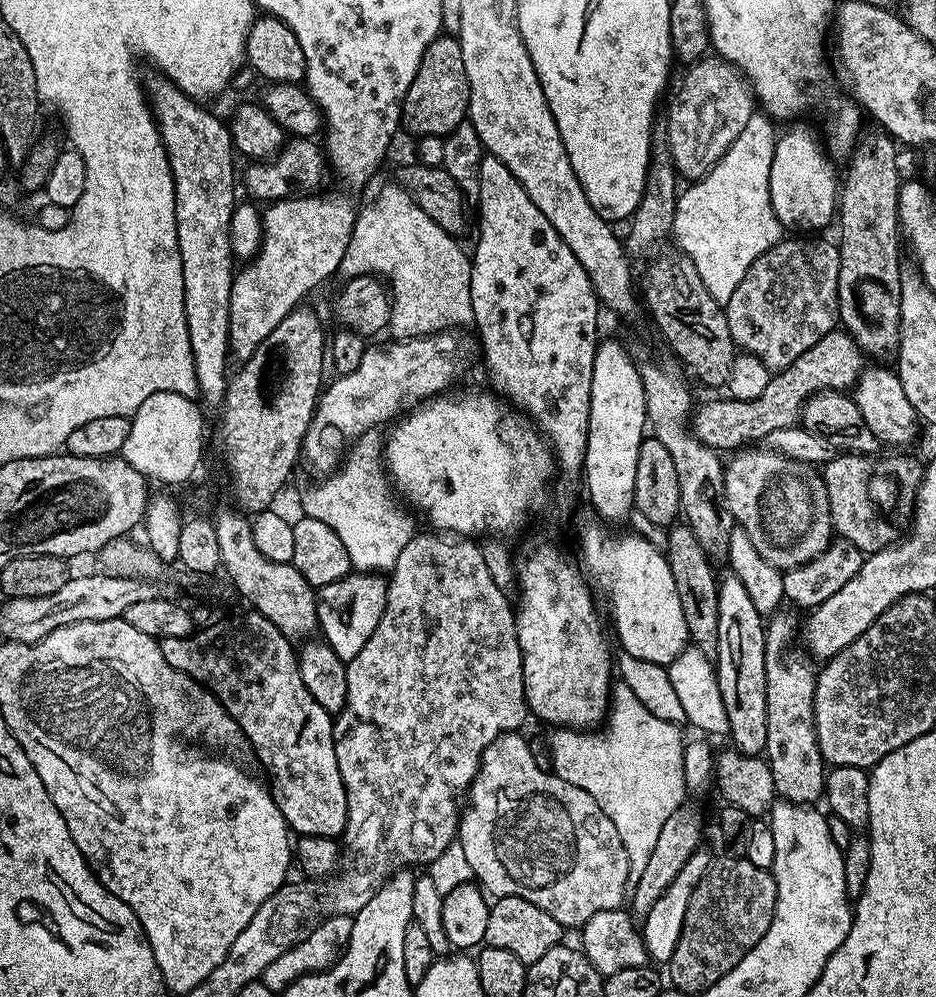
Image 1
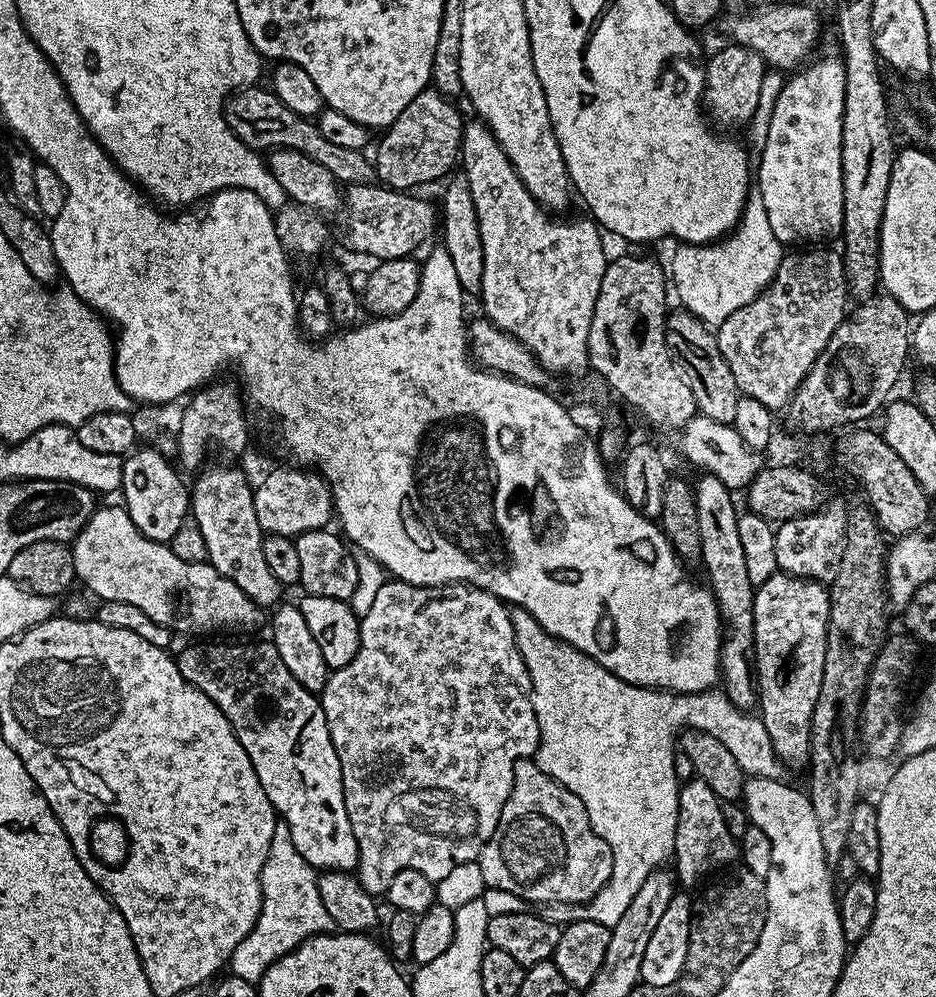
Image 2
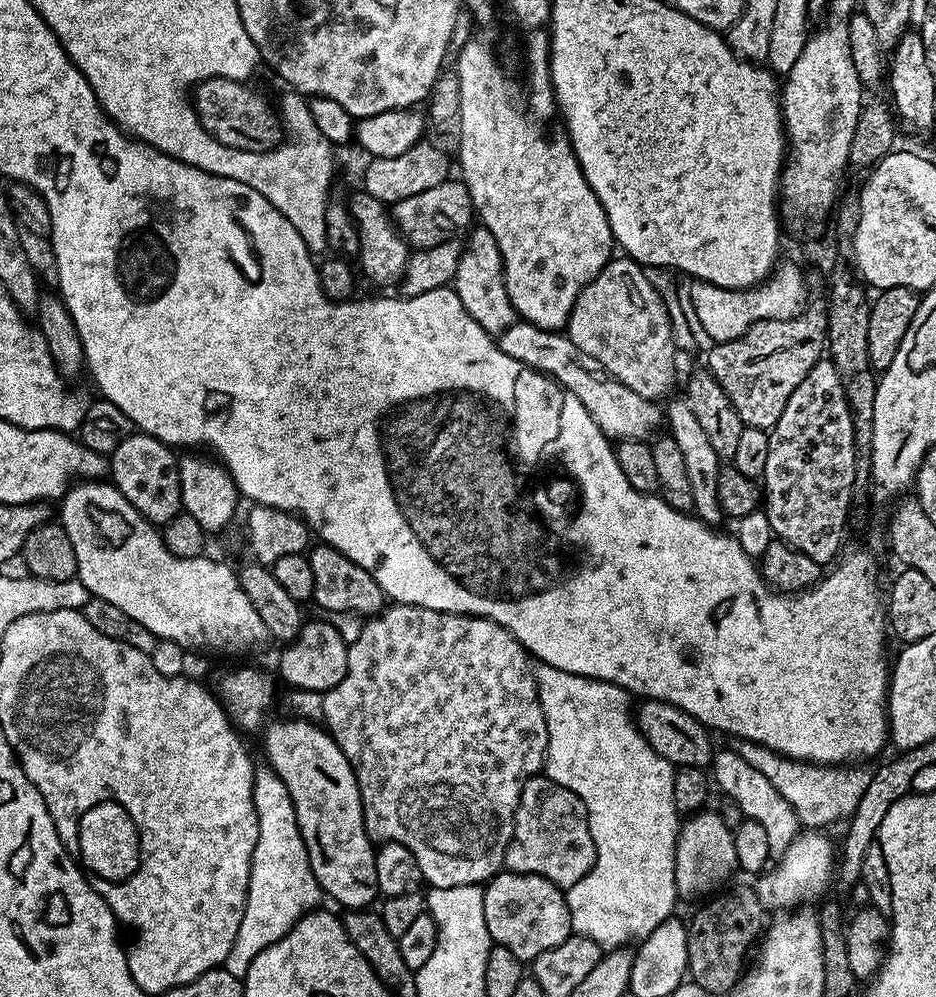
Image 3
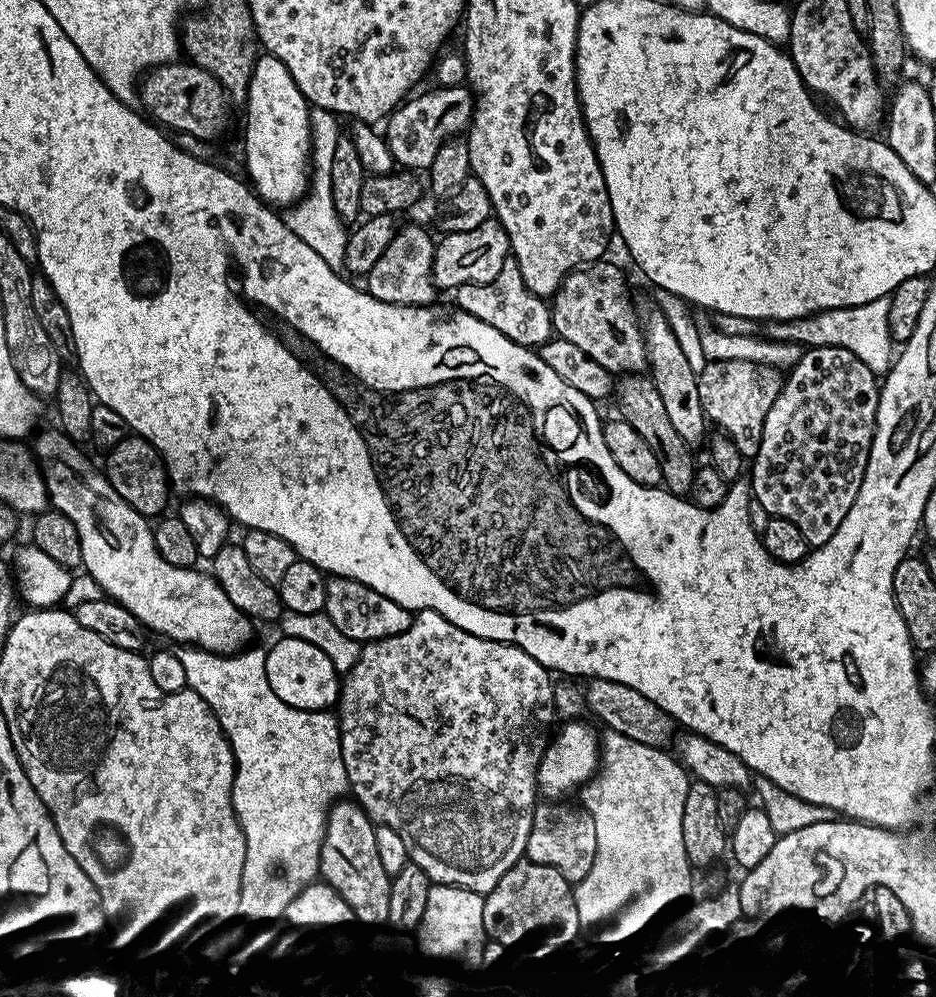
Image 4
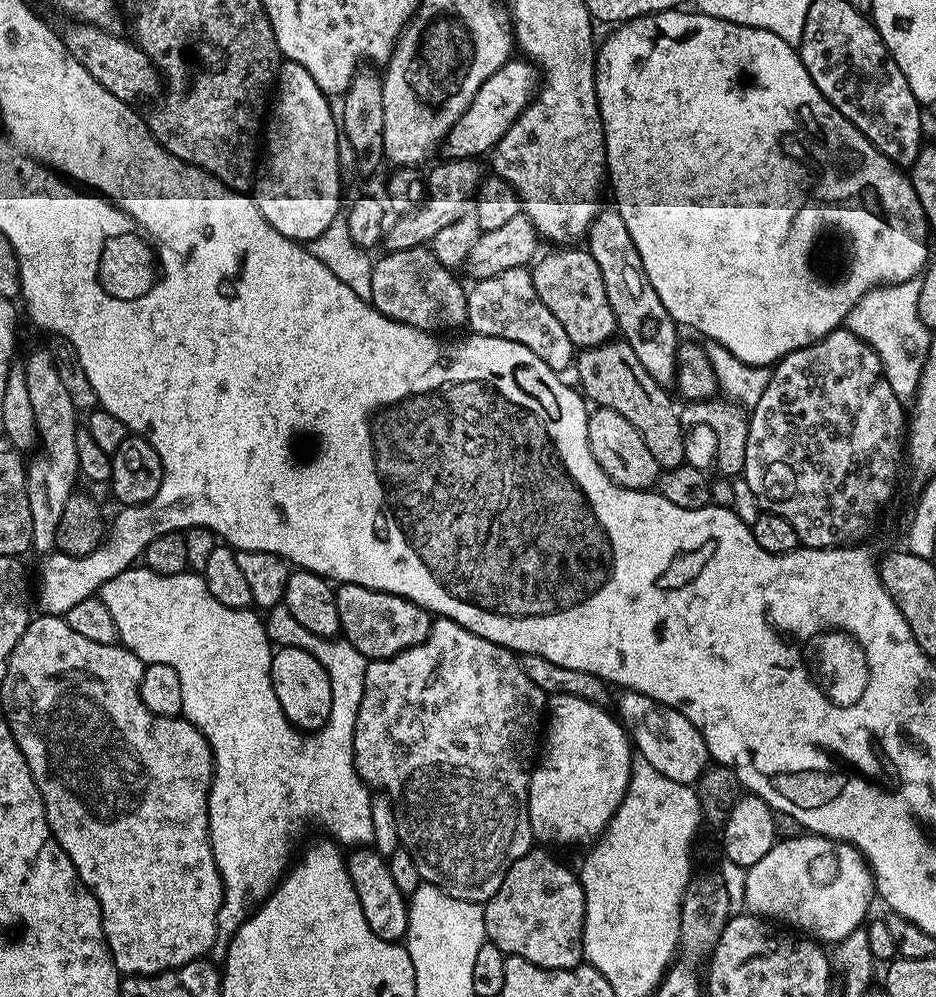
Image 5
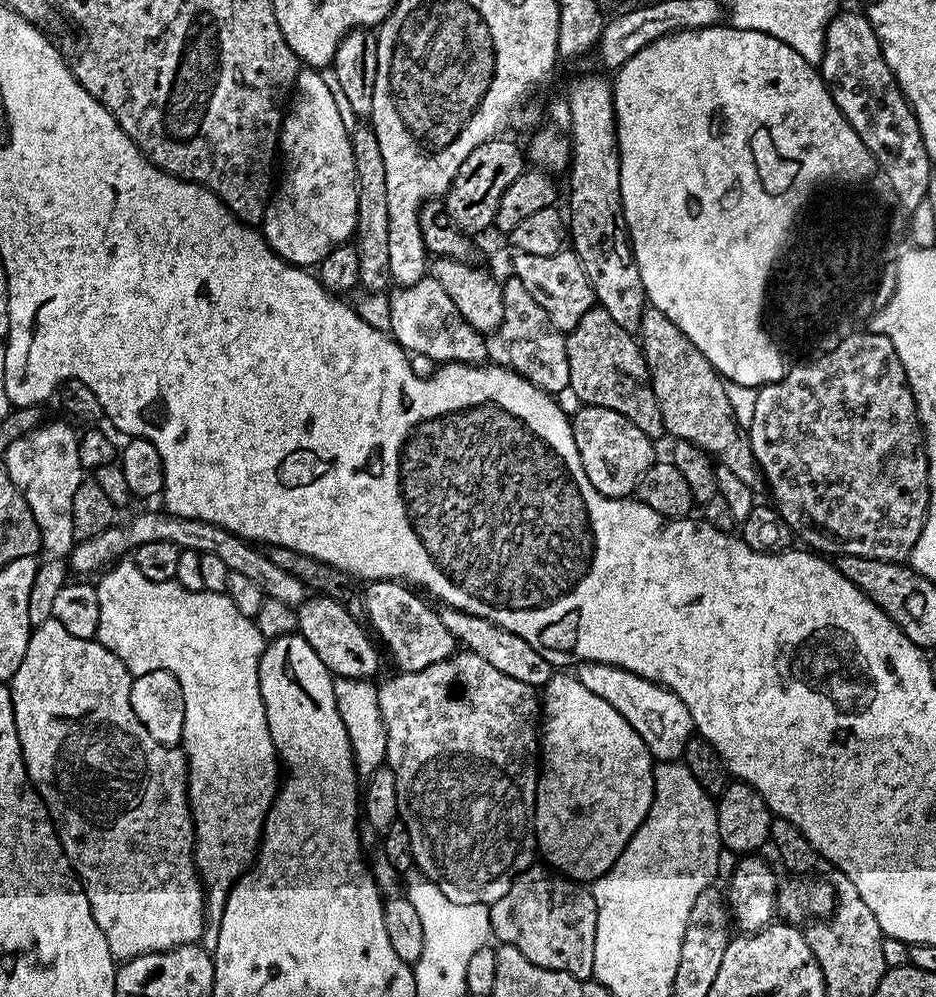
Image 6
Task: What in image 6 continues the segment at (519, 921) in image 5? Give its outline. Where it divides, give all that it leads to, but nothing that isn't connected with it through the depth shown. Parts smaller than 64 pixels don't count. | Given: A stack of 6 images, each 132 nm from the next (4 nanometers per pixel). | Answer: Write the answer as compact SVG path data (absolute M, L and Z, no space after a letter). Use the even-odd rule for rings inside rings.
M533 866L521 872L512 881L510 890L506 890L498 902L490 905L488 913L493 937L500 944L522 950L522 954L526 954L534 966L565 972L579 980L591 980L594 938L598 926L598 906L592 897L591 887L544 868Z

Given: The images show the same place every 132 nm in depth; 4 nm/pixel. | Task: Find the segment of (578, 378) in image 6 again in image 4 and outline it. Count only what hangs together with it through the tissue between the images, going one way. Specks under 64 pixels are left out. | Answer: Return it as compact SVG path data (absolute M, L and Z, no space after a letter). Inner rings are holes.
M624 374L615 381L614 401L620 407L619 419L630 422L638 435L648 443L650 450L658 454L658 466L662 466L662 484L669 492L687 494L690 490L690 482L694 480L694 474L698 467L698 461L692 457L693 449L684 439L678 435L678 430L670 423L666 414L666 405L662 403L662 397L658 390L654 390L654 382L648 374Z

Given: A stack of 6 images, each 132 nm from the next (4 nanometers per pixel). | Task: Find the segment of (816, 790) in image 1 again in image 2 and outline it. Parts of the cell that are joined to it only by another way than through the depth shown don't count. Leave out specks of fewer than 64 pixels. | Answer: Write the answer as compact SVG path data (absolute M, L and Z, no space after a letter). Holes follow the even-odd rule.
M777 570L766 582L755 585L754 671L758 685L758 715L770 734L781 764L802 769L809 763L811 715L822 685L830 618L829 589L816 580Z

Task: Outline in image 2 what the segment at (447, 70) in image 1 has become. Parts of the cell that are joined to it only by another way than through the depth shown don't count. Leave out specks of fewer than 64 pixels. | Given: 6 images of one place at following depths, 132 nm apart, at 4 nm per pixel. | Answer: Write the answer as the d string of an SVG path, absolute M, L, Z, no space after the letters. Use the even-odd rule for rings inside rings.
M429 86L424 88L398 114L398 118L383 133L374 155L374 172L381 185L397 190L416 190L419 184L432 184L442 176L447 177L459 159L464 117L449 97Z

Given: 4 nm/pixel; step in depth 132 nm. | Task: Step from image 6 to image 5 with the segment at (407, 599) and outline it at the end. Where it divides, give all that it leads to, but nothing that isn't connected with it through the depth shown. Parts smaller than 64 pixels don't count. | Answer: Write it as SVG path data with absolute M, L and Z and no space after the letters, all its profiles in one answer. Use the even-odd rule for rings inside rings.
M340 584L335 589L335 594L336 605L338 606L338 622L343 639L348 640L350 646L354 646L354 650L358 650L358 654L362 654L369 661L385 660L402 650L418 646L427 638L432 629L433 613L426 611L422 606L418 606L414 601L407 600L404 596L374 590L366 586L358 586L357 584Z

